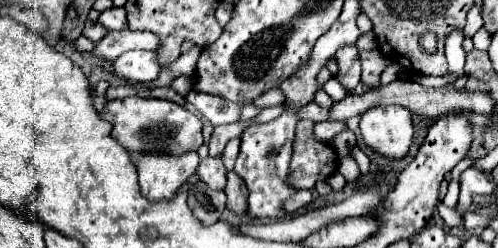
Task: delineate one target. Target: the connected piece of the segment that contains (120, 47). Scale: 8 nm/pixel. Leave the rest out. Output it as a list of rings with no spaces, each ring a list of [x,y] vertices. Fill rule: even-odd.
[[[118,30],[108,32],[92,50],[92,54],[100,60],[116,60],[120,54],[130,50],[156,50],[158,38],[152,32],[132,32],[132,30]]]

